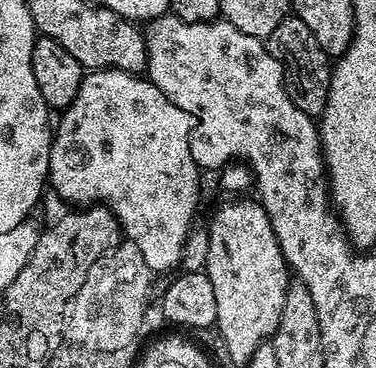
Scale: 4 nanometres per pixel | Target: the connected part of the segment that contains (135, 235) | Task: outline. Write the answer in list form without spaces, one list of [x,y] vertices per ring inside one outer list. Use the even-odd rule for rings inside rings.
[[[94,69],[86,72],[79,87],[79,95],[58,117],[61,118],[58,121],[56,118],[55,121],[53,146],[49,156],[47,181],[51,189],[73,207],[88,207],[94,203],[105,205],[117,216],[117,221],[121,224],[124,236],[128,240],[133,241],[135,247],[139,247],[139,251],[143,251],[143,259],[147,259],[147,267],[149,269],[160,271],[160,269],[174,268],[173,270],[176,270],[182,264],[185,240],[188,239],[189,228],[197,217],[195,216],[197,213],[197,200],[201,197],[200,175],[202,176],[202,174],[199,172],[199,166],[197,166],[195,159],[191,155],[189,133],[193,129],[193,121],[189,113],[179,107],[175,107],[175,103],[171,103],[171,99],[167,99],[167,95],[163,91],[159,91],[159,87],[155,87],[153,82],[144,76],[135,73],[124,73],[118,69]]]

